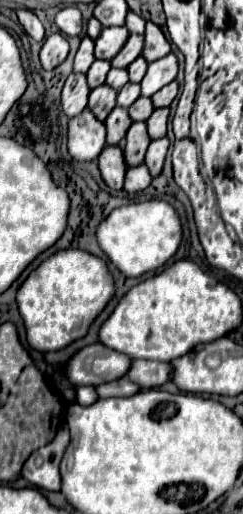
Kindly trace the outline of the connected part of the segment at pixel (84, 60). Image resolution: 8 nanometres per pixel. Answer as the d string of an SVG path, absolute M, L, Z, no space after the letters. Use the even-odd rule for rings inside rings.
M85 36L81 40L81 46L79 46L77 54L75 54L75 66L73 66L75 72L87 72L87 68L95 62L93 50L95 50L95 42L89 36Z

